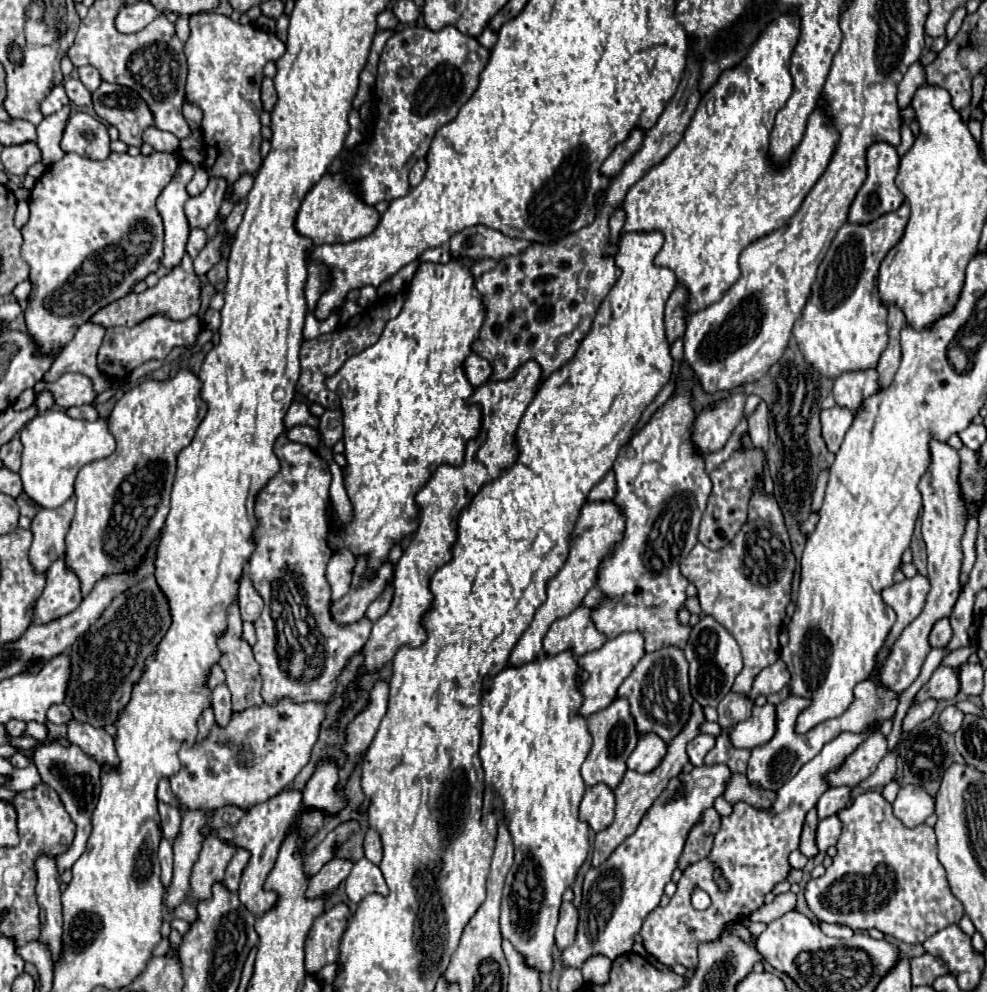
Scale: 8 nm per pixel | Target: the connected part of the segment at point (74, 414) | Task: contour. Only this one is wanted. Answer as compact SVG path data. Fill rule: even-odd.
M91 404L89 406L79 406L79 408L69 408L67 414L71 418L83 418L83 420L97 420L99 418L95 406L91 406Z

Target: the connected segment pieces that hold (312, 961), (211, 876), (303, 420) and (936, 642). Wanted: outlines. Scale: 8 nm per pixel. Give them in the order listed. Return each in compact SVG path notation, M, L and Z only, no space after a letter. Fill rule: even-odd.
M335 904L315 918L305 940L305 972L315 976L323 966L337 962L339 944L349 918L345 904Z
M215 836L205 838L189 882L189 900L193 904L197 904L199 900L207 900L211 896L211 886L223 880L225 868L235 852L237 848L225 844Z
M293 402L291 408L289 408L287 414L285 414L283 424L285 424L287 430L293 428L293 426L299 426L299 424L307 424L307 426L313 426L313 424L315 424L315 428L317 428L317 418L309 414L307 404L303 404L303 402Z
M947 618L939 620L939 622L933 626L931 636L929 636L931 648L945 648L945 646L949 644L949 640L951 640L951 634L953 634L953 632L951 632L949 620L947 620Z

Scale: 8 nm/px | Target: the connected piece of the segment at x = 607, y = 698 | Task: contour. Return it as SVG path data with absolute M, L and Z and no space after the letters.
M629 632L629 634L621 634L609 642L603 644L603 648L589 652L581 658L577 658L577 666L589 674L587 680L581 680L579 692L583 694L583 704L579 708L579 714L583 718L589 718L593 712L599 712L603 708L607 708L617 694L617 688L621 686L621 682L631 674L631 670L635 668L635 664L645 656L643 650L643 640L639 632Z

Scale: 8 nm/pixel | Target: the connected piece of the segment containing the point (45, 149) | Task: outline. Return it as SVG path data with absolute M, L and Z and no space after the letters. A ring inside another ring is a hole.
M68 104L61 112L45 116L43 122L37 126L37 146L41 150L41 162L45 166L53 164L53 162L61 160L61 156L65 156L59 142L61 142L63 130L67 126L70 111L71 105Z

